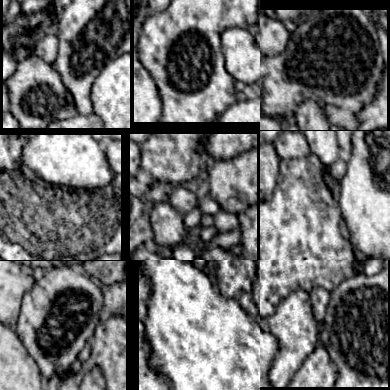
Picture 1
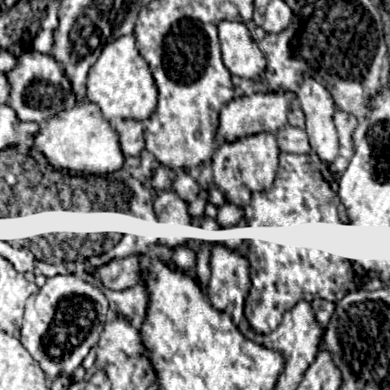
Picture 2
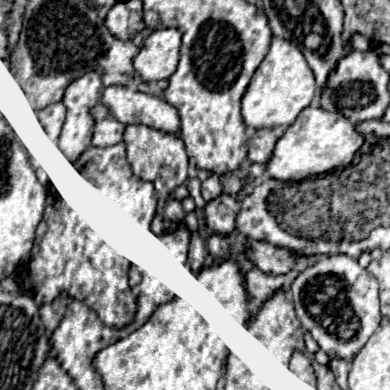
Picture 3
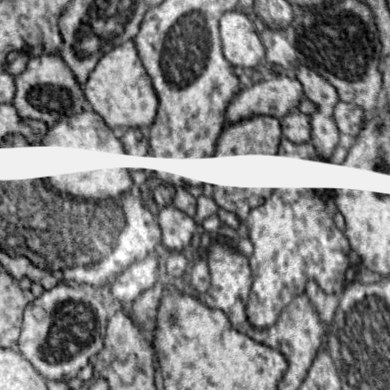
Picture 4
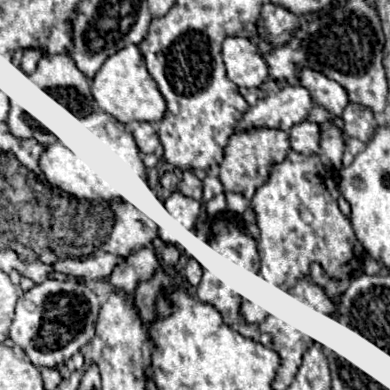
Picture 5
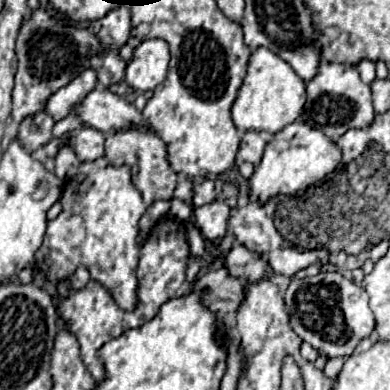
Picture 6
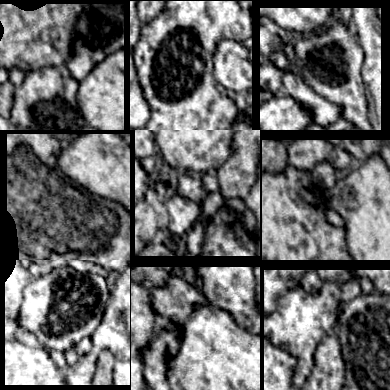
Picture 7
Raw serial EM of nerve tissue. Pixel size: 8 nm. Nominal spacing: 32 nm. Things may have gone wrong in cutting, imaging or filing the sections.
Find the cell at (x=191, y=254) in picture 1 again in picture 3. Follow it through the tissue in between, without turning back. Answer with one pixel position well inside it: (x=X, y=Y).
(x=217, y=247)

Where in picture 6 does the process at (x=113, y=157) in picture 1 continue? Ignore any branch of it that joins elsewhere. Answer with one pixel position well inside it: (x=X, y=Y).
(x=251, y=148)

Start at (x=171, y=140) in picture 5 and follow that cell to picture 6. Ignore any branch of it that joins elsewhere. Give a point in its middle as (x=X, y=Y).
(x=189, y=111)

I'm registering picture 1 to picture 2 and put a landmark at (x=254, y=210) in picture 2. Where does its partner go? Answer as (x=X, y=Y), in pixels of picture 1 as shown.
(x=250, y=219)

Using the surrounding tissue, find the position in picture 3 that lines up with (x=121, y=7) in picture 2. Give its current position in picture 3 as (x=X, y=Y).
(x=284, y=10)

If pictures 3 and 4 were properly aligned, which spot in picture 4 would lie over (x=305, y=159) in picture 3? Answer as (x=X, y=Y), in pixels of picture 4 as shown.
(x=93, y=176)

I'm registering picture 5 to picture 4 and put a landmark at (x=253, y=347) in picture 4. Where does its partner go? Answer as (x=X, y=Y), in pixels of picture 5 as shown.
(x=245, y=343)

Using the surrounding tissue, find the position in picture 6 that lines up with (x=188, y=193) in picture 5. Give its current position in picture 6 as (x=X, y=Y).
(x=207, y=200)

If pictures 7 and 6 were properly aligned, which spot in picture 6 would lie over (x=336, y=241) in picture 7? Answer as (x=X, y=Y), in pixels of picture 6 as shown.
(x=55, y=231)

